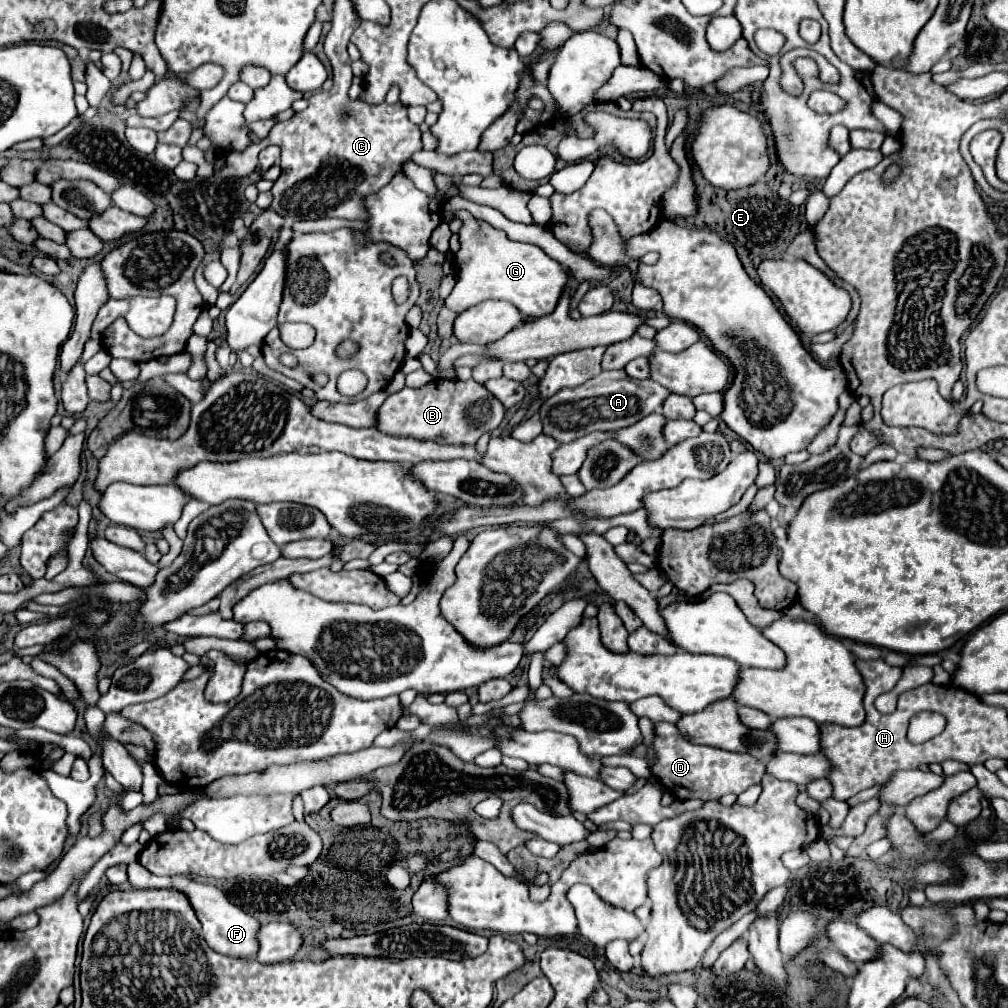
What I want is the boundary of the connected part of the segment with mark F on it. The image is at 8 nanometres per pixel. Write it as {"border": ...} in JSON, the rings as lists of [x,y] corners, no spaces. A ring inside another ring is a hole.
{"border":[[[129,863],[129,883],[137,889],[149,889],[149,887],[173,887],[173,889],[181,889],[185,891],[185,895],[189,897],[201,925],[203,925],[203,937],[205,941],[211,945],[213,951],[223,953],[223,955],[231,955],[231,957],[251,957],[259,951],[257,945],[257,931],[261,929],[261,923],[257,919],[253,919],[249,913],[245,913],[241,907],[237,907],[235,903],[231,903],[227,899],[227,895],[209,883],[197,883],[189,877],[183,875],[173,875],[173,877],[157,877],[151,871],[147,871],[141,863]]]}

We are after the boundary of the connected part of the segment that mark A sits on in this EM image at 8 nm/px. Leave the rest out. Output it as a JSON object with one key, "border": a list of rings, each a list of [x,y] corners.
{"border":[[[625,369],[601,371],[597,377],[585,381],[579,387],[559,389],[555,395],[543,399],[539,407],[543,433],[557,439],[559,443],[569,443],[591,431],[619,431],[641,421],[653,411],[661,411],[667,395],[669,391],[653,379],[631,379],[627,377]]]}

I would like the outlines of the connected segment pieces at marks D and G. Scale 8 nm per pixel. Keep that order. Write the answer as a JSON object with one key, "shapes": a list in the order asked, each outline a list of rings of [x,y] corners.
{"shapes":[[[[657,723],[655,725],[655,743],[653,749],[657,753],[657,761],[649,761],[651,773],[671,791],[677,799],[719,799],[725,793],[743,793],[751,785],[759,785],[765,775],[765,763],[747,753],[731,753],[717,747],[695,745],[681,735],[677,725],[673,723]]],[[[455,211],[453,217],[463,225],[459,229],[461,249],[455,253],[457,285],[445,299],[449,309],[461,313],[487,299],[503,299],[517,305],[517,309],[521,309],[521,313],[527,317],[545,317],[555,311],[569,283],[569,273],[565,267],[545,255],[541,247],[523,241],[511,241],[503,231],[481,219],[475,219],[469,211]]]]}

